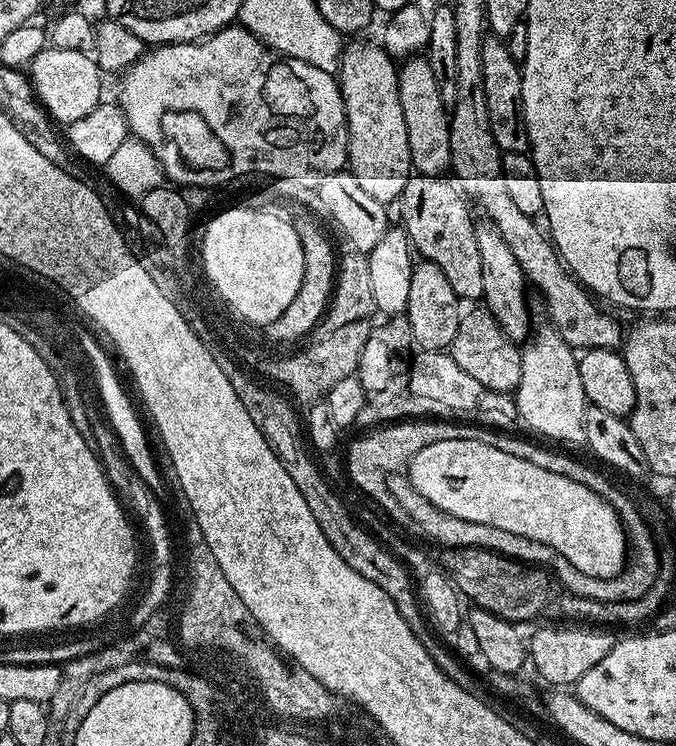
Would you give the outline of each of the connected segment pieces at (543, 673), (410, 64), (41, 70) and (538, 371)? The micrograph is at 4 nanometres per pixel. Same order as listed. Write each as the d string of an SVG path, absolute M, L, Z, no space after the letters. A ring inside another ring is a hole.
M556 622L553 623L551 626L544 626L548 628L540 628L537 630L536 633L533 634L532 640L531 636L530 639L527 641L526 644L526 652L527 655L530 657L530 664L533 664L536 667L536 672L538 675L541 676L544 680L549 680L550 683L556 684L552 686L572 686L575 685L577 680L582 678L582 674L586 674L586 670L590 670L593 666L598 666L598 662L602 662L602 658L606 658L606 654L610 654L610 650L617 642L617 637L615 635L611 636L611 631L605 630L603 627L600 626L577 626L575 623L572 622Z
M410 55L399 65L398 102L402 102L402 118L406 118L406 138L410 142L410 158L413 169L421 176L438 176L449 171L450 158L450 119L449 109L444 107L438 95L438 82L434 70L430 70L427 55Z
M47 46L30 63L30 83L35 99L44 103L45 110L49 112L45 113L60 126L78 122L78 118L86 118L90 110L102 103L100 79L102 73L95 59L89 53L78 50Z
M539 328L535 329L534 335L523 345L520 353L522 378L514 393L520 420L528 423L538 435L549 436L552 440L583 441L586 401L577 353L555 328Z

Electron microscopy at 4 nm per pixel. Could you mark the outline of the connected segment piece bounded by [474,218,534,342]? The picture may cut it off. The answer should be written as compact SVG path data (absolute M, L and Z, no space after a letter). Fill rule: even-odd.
M486 218L475 221L474 238L478 238L478 255L482 257L482 290L483 307L498 322L504 333L515 342L529 339L533 331L532 316L528 313L528 296L524 293L526 281L522 274L522 266L514 259L510 246L502 239L502 234Z

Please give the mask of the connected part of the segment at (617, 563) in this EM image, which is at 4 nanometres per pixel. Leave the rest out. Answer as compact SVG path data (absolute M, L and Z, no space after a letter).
M443 440L414 454L413 460L409 462L406 475L413 489L428 498L430 503L444 511L452 514L455 518L466 519L470 523L484 523L491 528L498 530L510 530L510 534L522 534L522 538L530 539L534 543L546 543L553 548L563 559L568 559L582 574L593 575L594 578L614 578L624 568L628 556L628 539L625 536L624 528L615 510L612 509L594 490L588 489L580 482L571 481L562 474L554 474L550 470L542 470L542 466L534 466L534 462L526 462L526 458L514 458L514 454L506 454L506 450L498 450L495 446L486 446L486 442L472 440Z

